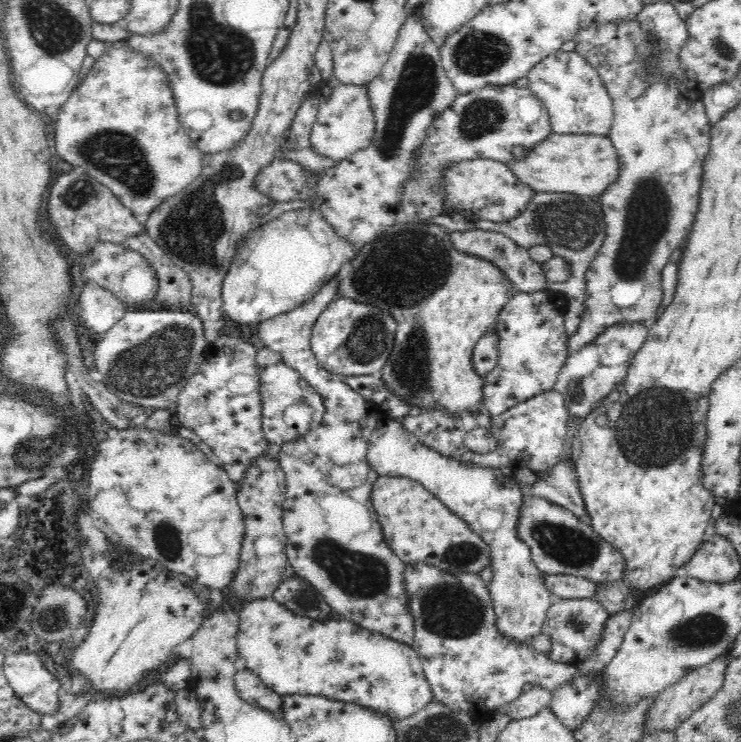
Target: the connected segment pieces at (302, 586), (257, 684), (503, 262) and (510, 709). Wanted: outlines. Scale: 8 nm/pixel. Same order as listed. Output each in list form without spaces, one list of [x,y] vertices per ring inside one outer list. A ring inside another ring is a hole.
[[[297,575],[282,580],[272,597],[290,612],[312,620],[324,619],[332,611],[318,589]]]
[[[246,668],[235,674],[235,687],[244,701],[268,709],[277,717],[282,715],[283,696],[271,691],[250,669]]]
[[[476,228],[462,232],[452,231],[450,236],[452,236],[452,243],[454,243],[454,246],[458,250],[462,250],[466,254],[485,258],[485,260],[492,262],[498,269],[502,270],[506,274],[506,277],[517,287],[519,292],[542,293],[546,290],[548,284],[550,284],[543,274],[542,264],[531,260],[529,249],[522,248],[505,234]]]
[[[529,686],[514,702],[498,708],[495,712],[502,711],[510,715],[512,720],[530,718],[536,716],[540,710],[550,707],[550,700],[552,700],[552,693],[549,690],[539,686]]]

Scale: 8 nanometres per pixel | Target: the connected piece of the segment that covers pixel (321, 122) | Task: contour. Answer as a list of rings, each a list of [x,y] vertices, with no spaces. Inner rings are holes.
[[[333,79],[321,84],[316,93],[319,108],[309,136],[311,147],[316,154],[340,162],[371,145],[375,133],[375,118],[367,86],[341,84],[338,80]]]

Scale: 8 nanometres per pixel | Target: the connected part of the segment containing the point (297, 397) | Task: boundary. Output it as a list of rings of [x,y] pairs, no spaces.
[[[282,361],[262,368],[262,370],[260,370],[260,383],[259,392],[262,403],[262,430],[268,442],[282,446],[285,442],[293,441],[300,437],[300,434],[288,432],[290,426],[286,424],[286,410],[288,410],[290,406],[302,404],[302,402],[304,402],[302,396],[312,396],[312,402],[323,402],[321,396],[317,394],[307,380],[304,380],[304,377],[302,377],[297,370],[290,368]]]

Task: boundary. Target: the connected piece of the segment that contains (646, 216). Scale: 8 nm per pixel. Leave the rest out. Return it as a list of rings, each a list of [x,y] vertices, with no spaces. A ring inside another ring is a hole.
[[[636,18],[580,28],[573,38],[575,52],[596,68],[612,97],[614,116],[609,137],[618,153],[619,173],[597,198],[606,223],[606,236],[586,274],[586,310],[576,334],[569,338],[568,355],[582,350],[610,325],[640,322],[649,330],[652,328],[662,313],[659,308],[664,298],[662,272],[672,253],[687,240],[699,207],[702,168],[709,153],[712,127],[701,93],[690,90],[686,84],[668,86],[657,74],[650,76],[650,84],[660,80],[662,86],[650,86],[638,98],[630,98],[628,92],[634,66],[638,64],[632,56],[648,56],[652,38],[656,38],[654,32],[645,32]],[[686,146],[694,150],[694,164],[685,172],[676,172],[672,166],[674,148]],[[620,282],[636,282],[644,290],[628,292],[630,306],[634,308],[610,306]]]

